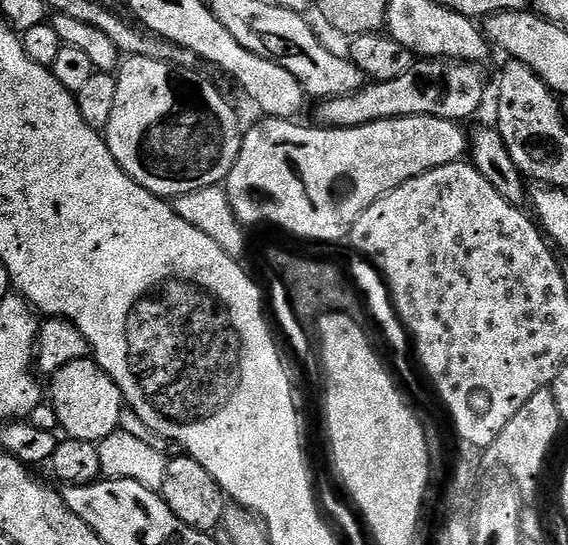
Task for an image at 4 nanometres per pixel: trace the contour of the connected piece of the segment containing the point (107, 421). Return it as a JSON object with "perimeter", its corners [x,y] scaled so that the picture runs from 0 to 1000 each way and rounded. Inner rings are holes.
{"perimeter":[[[164,657],[136,659],[113,670],[85,703],[85,738],[99,750],[99,765],[107,789],[125,806],[178,813],[199,791],[210,789],[218,756],[218,734],[204,699],[176,677]]]}

